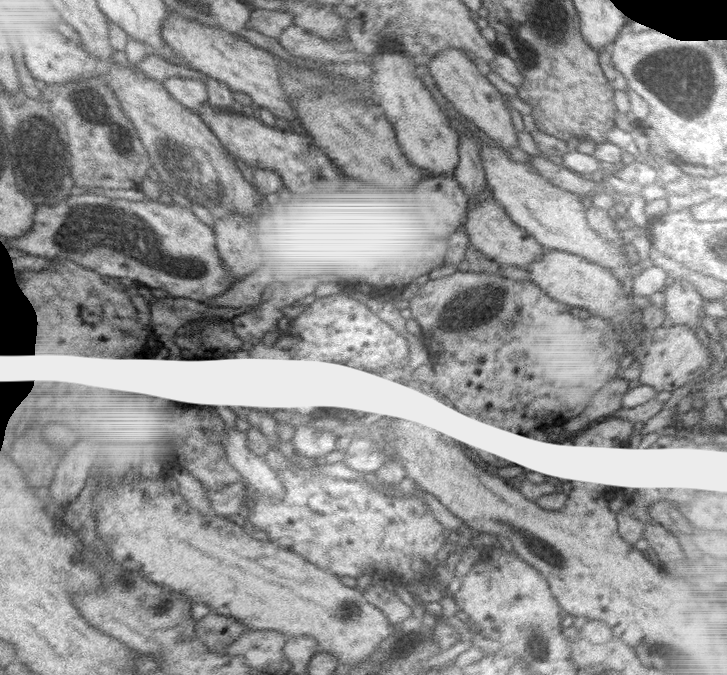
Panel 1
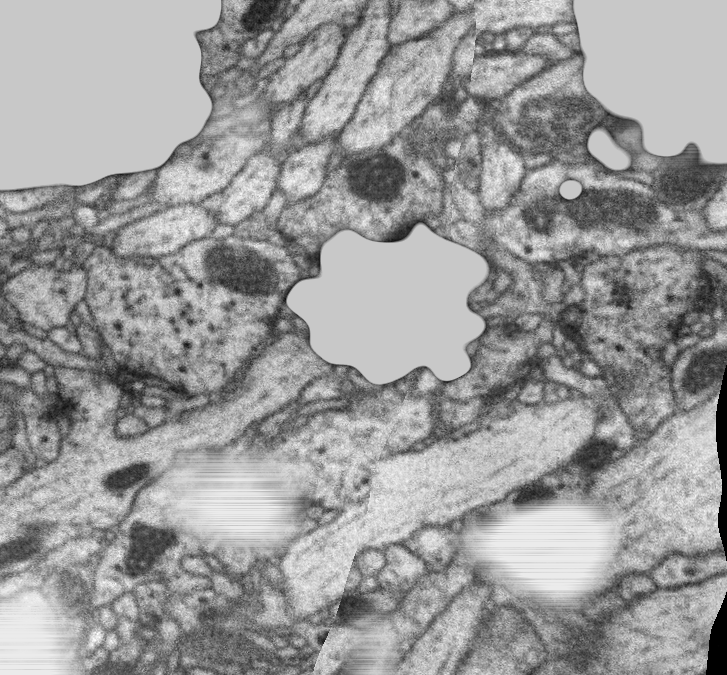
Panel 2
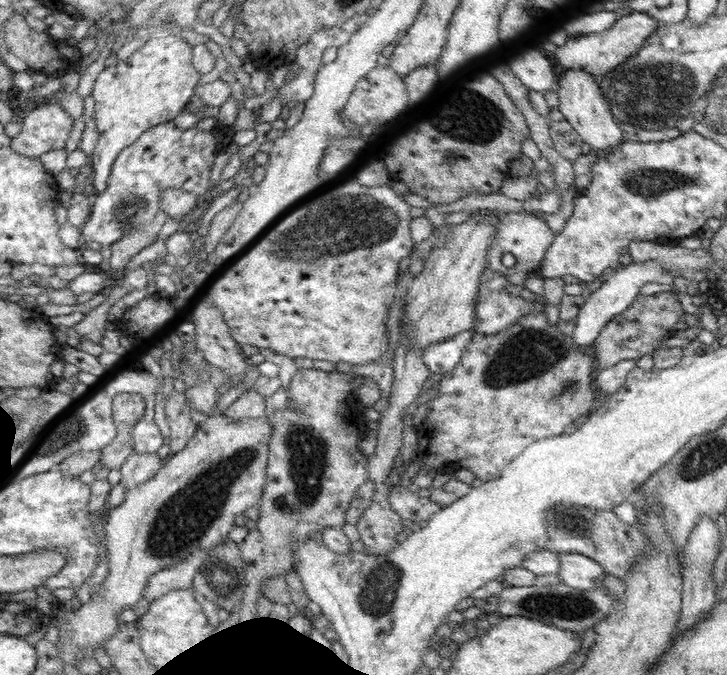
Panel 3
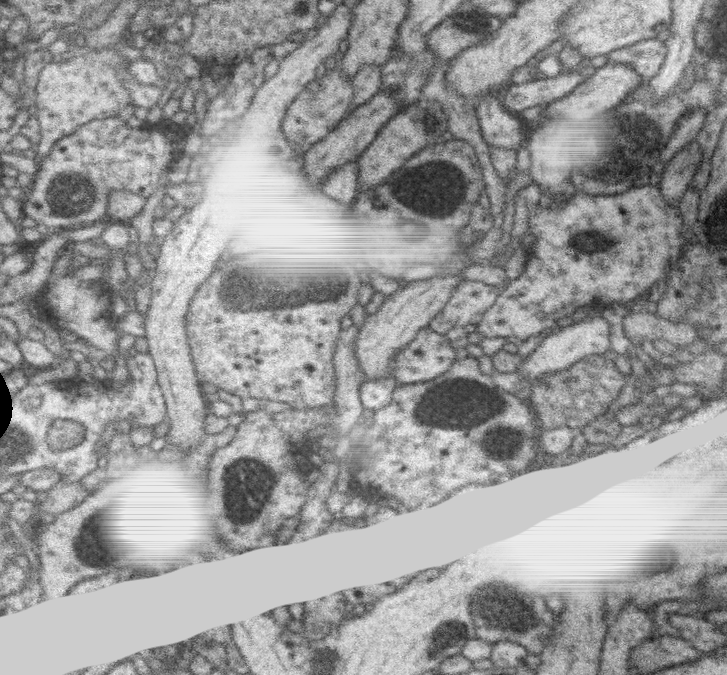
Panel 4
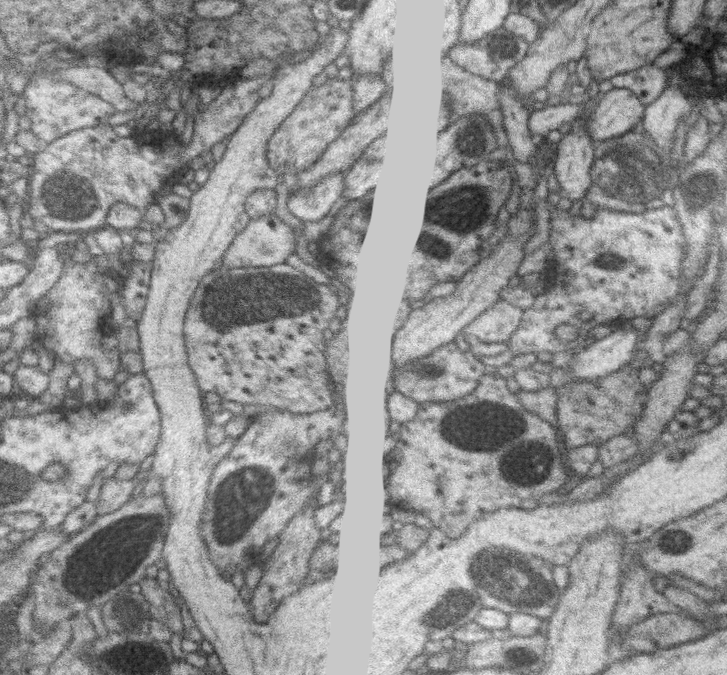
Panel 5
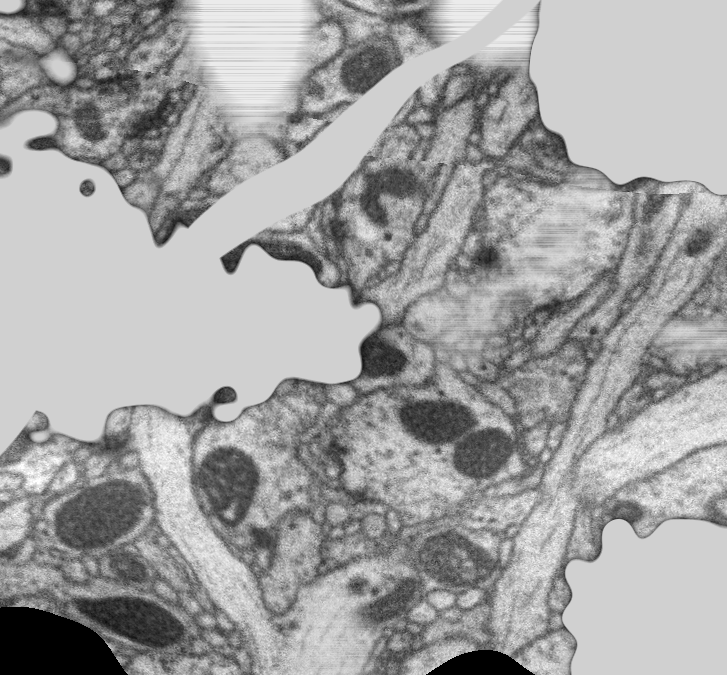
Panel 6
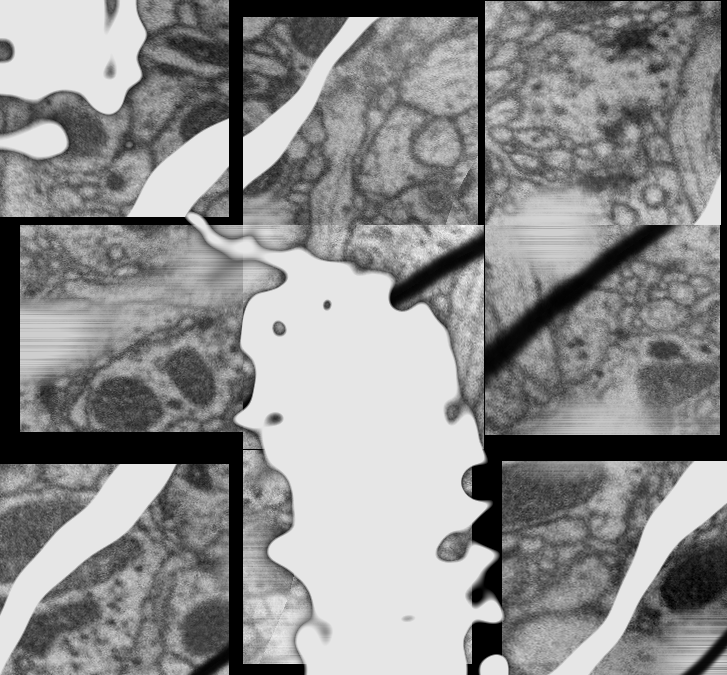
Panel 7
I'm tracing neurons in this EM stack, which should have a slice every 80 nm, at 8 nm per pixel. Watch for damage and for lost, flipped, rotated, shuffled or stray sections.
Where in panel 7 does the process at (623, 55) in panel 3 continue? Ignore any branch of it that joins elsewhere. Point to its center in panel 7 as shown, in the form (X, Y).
(437, 148)

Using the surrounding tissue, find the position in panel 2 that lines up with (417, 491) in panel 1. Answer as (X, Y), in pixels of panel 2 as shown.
(277, 418)

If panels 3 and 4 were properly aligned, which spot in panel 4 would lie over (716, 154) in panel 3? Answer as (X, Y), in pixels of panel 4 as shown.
(670, 211)

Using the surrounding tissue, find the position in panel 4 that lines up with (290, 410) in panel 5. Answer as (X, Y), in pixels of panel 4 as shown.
(288, 406)

